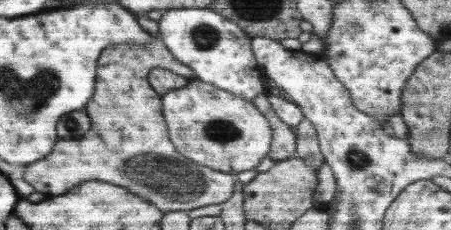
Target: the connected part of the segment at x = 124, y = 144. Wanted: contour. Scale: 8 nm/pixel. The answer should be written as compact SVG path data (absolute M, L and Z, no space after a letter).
M156 33L155 38L146 44L125 42L124 44L111 44L106 47L98 59L94 94L84 108L91 122L90 130L80 139L59 139L56 141L52 154L27 165L24 180L34 186L38 192L48 192L45 194L47 196L61 195L62 192L74 188L81 182L89 180L106 181L127 188L144 200L150 201L165 214L176 211L190 212L194 211L194 208L225 203L234 192L236 176L227 172L212 170L206 165L187 159L174 148L163 115L161 95L148 83L150 70L154 70L154 68L167 69L177 76L192 80L193 71L182 63L176 60L166 48L159 33Z

